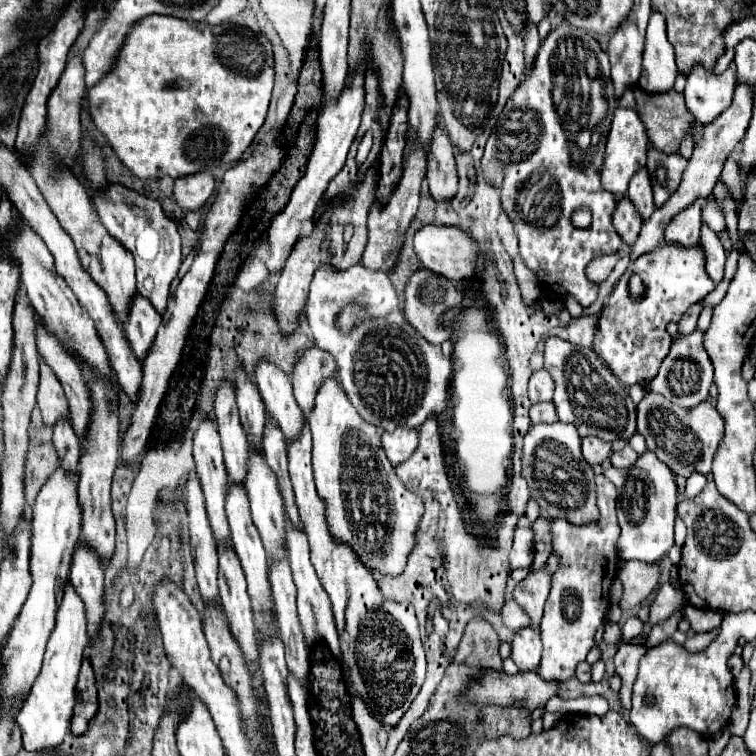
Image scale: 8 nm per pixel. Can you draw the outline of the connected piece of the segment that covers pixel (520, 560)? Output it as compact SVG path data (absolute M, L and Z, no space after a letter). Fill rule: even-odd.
M519 526L511 550L511 568L529 568L533 564L533 528Z

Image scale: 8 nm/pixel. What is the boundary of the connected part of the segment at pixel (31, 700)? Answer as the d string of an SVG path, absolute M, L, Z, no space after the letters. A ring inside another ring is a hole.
M69 584L65 586L65 596L57 612L55 630L47 642L41 674L37 676L37 682L33 684L17 716L17 722L23 730L23 750L35 752L43 748L55 748L63 744L65 736L69 734L73 708L75 708L75 694L77 694L77 676L79 676L85 646L87 646L87 634L85 634L83 602L77 596L75 588Z

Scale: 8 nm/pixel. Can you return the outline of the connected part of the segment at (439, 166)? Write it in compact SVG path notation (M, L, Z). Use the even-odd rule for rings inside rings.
M437 128L433 134L433 144L429 150L429 168L427 168L429 194L435 202L449 202L457 194L457 170L453 146L443 128Z

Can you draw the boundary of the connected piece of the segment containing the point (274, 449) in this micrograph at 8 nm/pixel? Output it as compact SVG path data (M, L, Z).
M267 418L267 424L265 424L263 452L265 452L265 460L267 460L269 468L277 476L277 486L279 486L279 492L283 496L287 516L293 522L293 526L297 526L301 530L299 514L297 514L297 506L295 506L295 498L293 498L293 488L291 488L291 478L289 478L289 470L287 470L285 440L283 440L281 430L277 430L277 426L273 424L273 420L269 420L269 418Z

